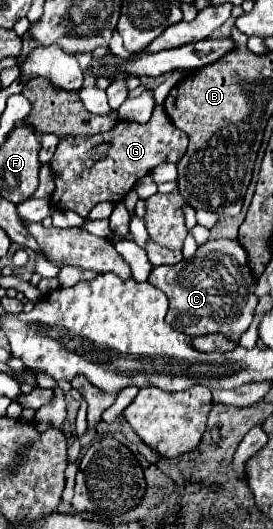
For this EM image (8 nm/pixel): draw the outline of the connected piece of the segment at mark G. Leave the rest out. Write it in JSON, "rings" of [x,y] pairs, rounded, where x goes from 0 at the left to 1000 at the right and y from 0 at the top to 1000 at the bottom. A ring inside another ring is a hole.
{"rings":[[[568,200],[560,216],[553,216],[553,227],[538,234],[436,227],[429,238],[414,246],[399,246],[399,250],[370,250],[370,253],[348,253],[348,257],[326,257],[326,261],[275,257],[260,265],[223,265],[216,276],[209,276],[201,299],[187,302],[187,318],[194,318],[194,329],[201,329],[201,352],[209,352],[201,363],[194,363],[194,371],[187,371],[187,382],[216,397],[275,397],[289,408],[311,412],[326,405],[326,397],[348,386],[363,386],[363,382],[385,382],[385,378],[399,378],[399,382],[443,382],[458,374],[458,367],[502,348],[509,336],[538,333],[568,314],[582,314],[597,306],[656,306],[670,299],[678,284],[685,284],[685,257],[619,231],[619,219],[604,216],[597,200]],[[363,268],[407,268],[414,272],[414,280],[392,287],[385,299],[355,299],[341,306],[319,306],[326,314],[311,306],[297,306],[297,314],[267,314],[267,318],[245,314],[253,306],[245,306],[238,291],[260,287],[260,280],[238,280],[231,272],[363,272]]]}

